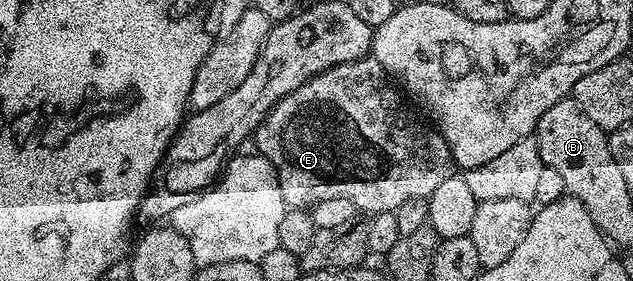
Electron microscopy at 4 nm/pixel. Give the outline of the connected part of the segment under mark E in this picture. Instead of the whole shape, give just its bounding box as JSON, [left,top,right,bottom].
[254,57,454,215]

